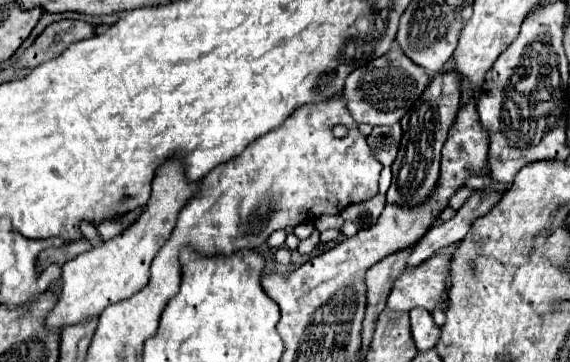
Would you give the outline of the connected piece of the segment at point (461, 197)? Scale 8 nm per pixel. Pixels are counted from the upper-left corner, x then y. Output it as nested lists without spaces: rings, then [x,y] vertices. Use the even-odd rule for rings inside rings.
[[[462,187],[462,189],[460,189],[460,191],[450,199],[450,207],[454,207],[454,209],[458,211],[458,209],[468,201],[468,197],[472,197],[472,195],[474,195],[474,190]]]

